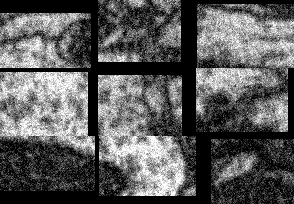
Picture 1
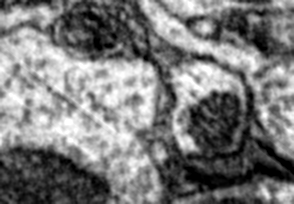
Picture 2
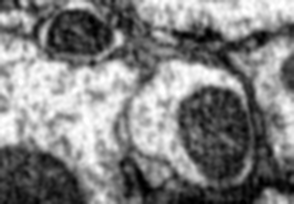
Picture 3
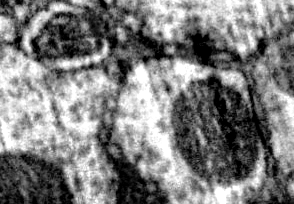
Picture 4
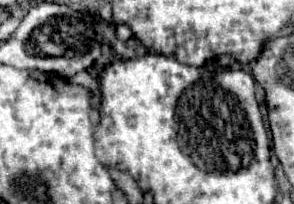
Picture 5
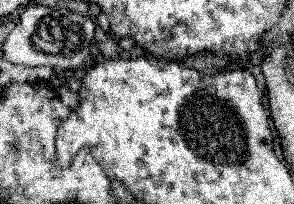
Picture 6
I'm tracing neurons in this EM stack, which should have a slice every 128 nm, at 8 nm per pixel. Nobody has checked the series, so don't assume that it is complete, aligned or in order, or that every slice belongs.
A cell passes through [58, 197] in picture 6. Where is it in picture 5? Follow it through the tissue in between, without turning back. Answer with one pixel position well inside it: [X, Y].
[27, 136]

